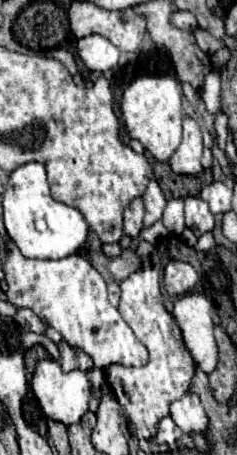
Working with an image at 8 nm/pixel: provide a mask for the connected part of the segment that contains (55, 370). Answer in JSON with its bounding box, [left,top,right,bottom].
[30,359,90,427]

